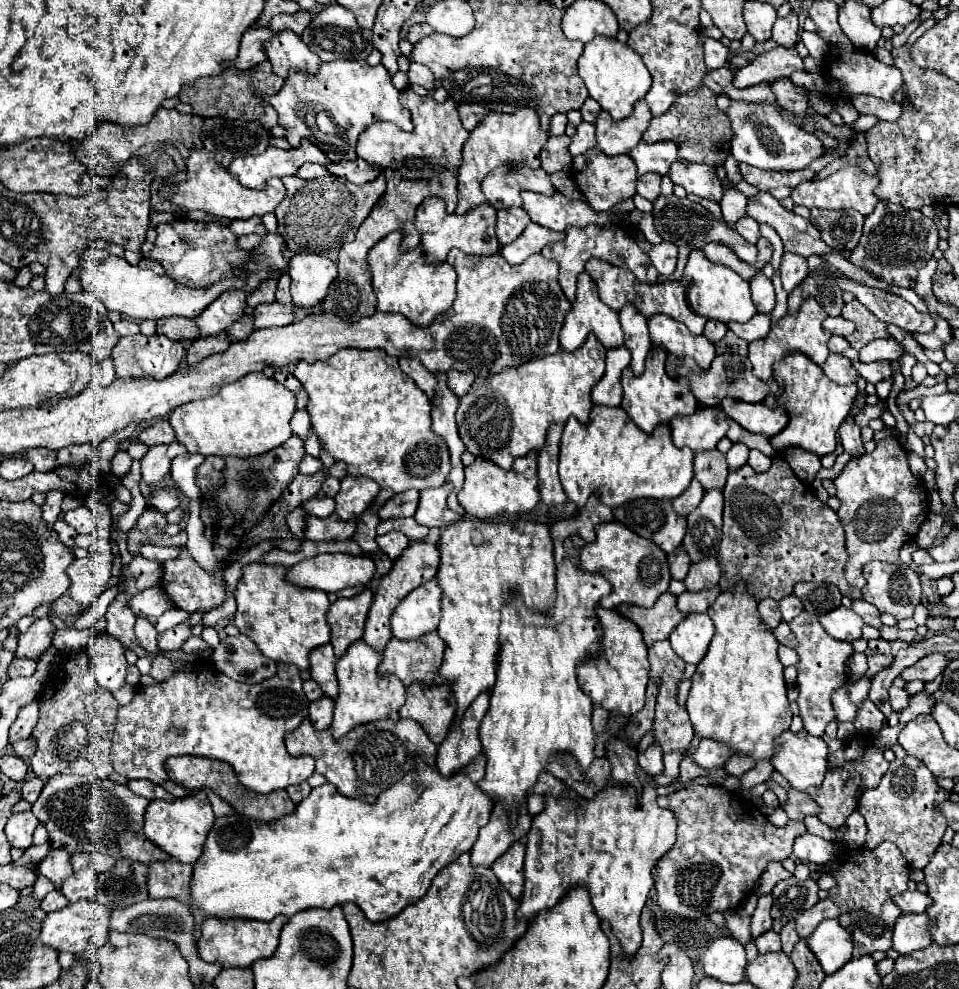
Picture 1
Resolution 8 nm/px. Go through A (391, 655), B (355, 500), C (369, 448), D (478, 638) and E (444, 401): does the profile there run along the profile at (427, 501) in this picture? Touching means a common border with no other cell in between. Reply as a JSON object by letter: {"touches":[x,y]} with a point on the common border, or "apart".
{"A":"apart","B":"apart","C":{"touches":[434,487]},"D":{"touches":[451,523]},"E":{"touches":[447,501]}}

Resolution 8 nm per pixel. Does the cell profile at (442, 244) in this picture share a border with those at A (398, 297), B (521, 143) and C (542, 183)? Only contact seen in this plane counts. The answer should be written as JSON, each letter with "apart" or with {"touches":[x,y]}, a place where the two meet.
{"A":{"touches":[426,258]},"B":{"touches":[470,210]},"C":{"touches":[492,206]}}

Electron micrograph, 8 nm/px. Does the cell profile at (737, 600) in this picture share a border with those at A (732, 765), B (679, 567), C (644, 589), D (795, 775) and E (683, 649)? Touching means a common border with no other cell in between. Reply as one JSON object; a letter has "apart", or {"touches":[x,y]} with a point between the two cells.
{"A":{"touches":[747,754]},"B":"apart","C":"apart","D":{"touches":[774,740]},"E":{"touches":[711,639]}}

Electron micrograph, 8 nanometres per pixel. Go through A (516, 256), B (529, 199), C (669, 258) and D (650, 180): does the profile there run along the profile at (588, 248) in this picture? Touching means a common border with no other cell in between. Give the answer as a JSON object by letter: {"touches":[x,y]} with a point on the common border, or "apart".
{"A":{"touches":[553,242]},"B":{"touches":[586,226]},"C":{"touches":[652,264]},"D":"apart"}

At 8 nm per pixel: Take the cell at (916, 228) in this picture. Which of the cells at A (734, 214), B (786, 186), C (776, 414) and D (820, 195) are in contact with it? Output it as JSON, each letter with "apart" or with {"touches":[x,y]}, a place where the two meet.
{"A":"apart","B":"apart","C":"apart","D":{"touches":[873,209]}}

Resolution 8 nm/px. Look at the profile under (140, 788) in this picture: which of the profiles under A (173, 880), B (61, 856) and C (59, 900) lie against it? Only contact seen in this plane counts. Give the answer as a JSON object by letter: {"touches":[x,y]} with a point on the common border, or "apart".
{"A":"apart","B":"apart","C":"apart"}

